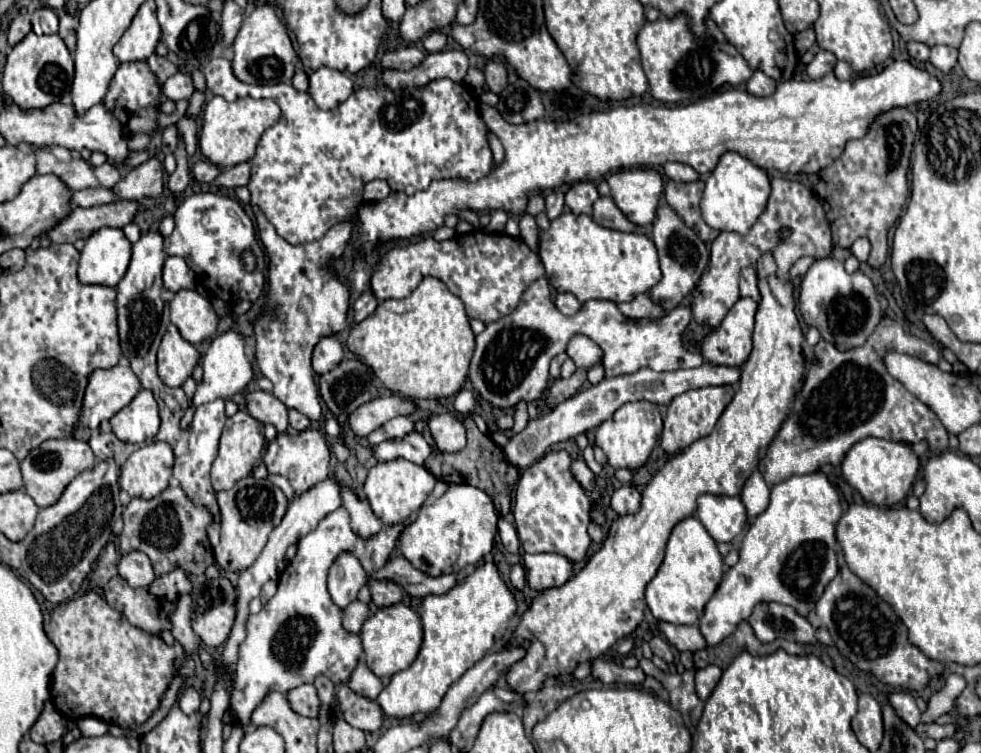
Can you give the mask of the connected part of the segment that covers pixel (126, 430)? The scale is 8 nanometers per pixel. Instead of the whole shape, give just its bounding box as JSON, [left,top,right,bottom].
[109,390,159,444]

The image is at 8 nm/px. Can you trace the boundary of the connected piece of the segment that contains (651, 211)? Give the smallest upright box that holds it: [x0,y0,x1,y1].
[607,170,663,226]

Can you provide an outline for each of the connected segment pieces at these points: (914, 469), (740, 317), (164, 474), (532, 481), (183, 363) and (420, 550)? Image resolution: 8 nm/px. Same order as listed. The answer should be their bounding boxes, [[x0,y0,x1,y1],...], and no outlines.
[[841,438,929,506],[699,298,757,366],[121,442,173,500],[515,450,591,562],[157,324,199,388],[399,484,497,576]]

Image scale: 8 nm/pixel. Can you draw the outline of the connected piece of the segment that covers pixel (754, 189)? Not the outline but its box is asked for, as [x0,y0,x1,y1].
[701,152,771,234]

